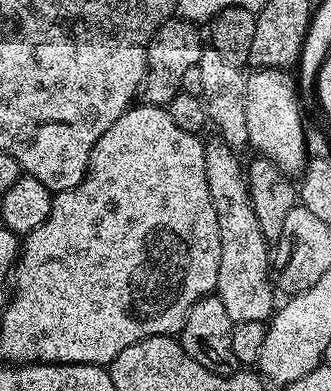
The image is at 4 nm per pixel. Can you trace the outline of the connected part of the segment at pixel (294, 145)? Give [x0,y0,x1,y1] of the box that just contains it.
[246,68,310,174]

